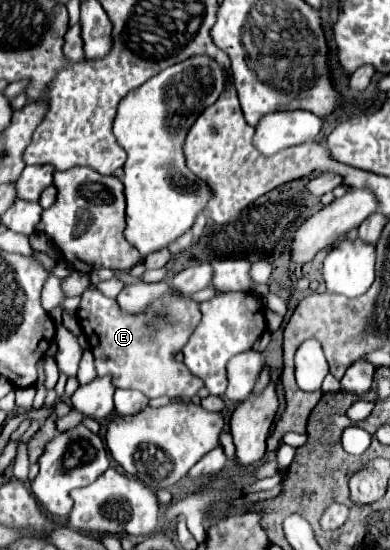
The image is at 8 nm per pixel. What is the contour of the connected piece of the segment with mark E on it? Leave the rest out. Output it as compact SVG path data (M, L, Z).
M95 286L87 288L87 298L81 298L81 304L77 308L77 320L81 330L85 332L91 352L95 356L95 368L97 376L111 376L111 382L115 388L131 388L143 392L147 398L157 396L169 396L169 398L193 398L197 390L203 386L203 380L193 376L183 362L175 358L175 354L187 344L191 332L201 320L199 304L181 296L165 296L161 300L155 300L153 308L145 314L125 314L119 310L117 302L113 298L103 296Z

